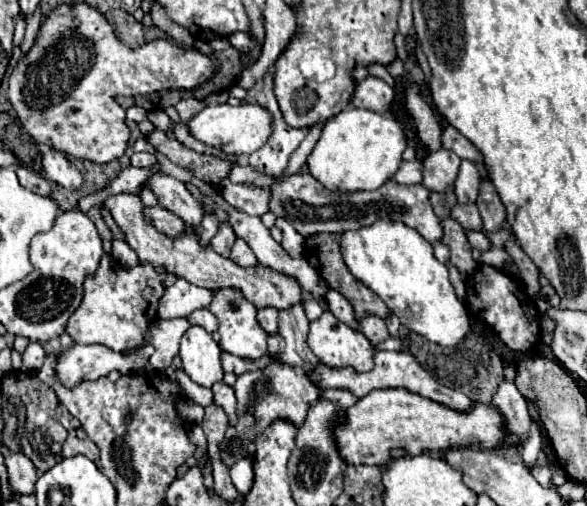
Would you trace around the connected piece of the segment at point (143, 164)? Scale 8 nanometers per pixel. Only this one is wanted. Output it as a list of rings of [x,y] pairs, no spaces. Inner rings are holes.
[[[135,152],[131,154],[131,164],[139,166],[139,168],[151,168],[157,162],[155,154],[147,154],[147,152]]]

